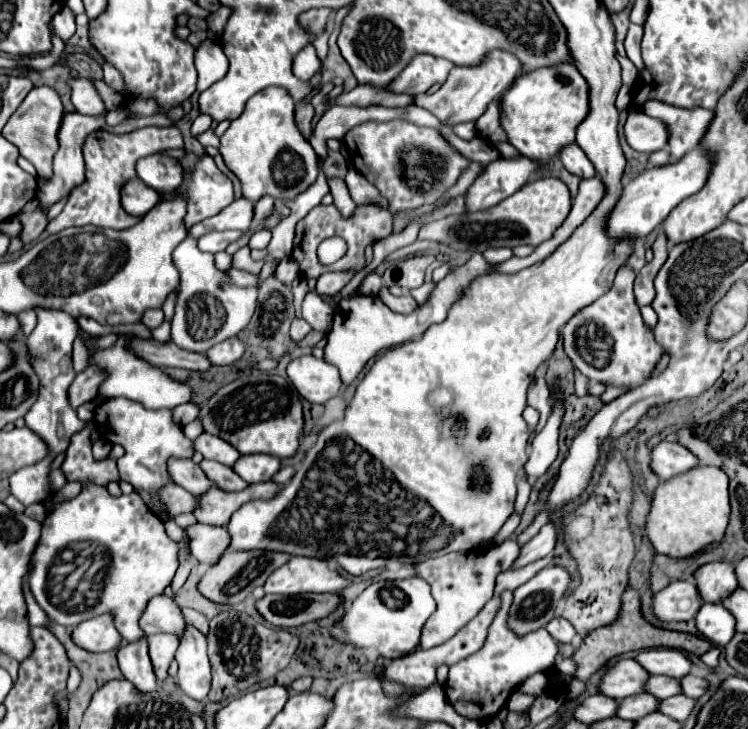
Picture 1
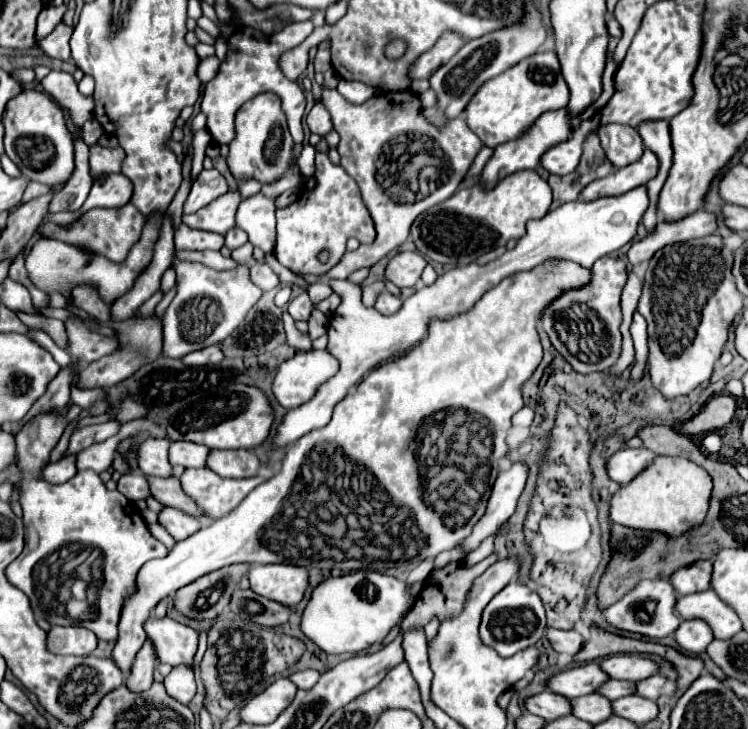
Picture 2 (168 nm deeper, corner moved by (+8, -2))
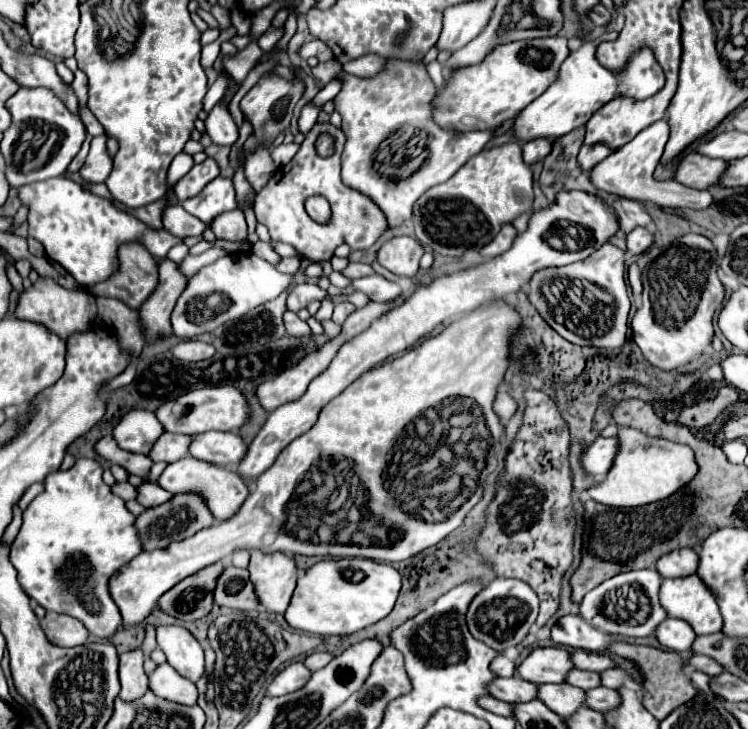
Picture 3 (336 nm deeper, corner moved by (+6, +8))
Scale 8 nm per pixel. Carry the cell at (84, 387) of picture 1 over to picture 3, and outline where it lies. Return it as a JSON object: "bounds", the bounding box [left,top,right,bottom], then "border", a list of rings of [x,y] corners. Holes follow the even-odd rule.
{"bounds":[140,258,188,342],"border":[[[170,258],[158,262],[160,280],[156,290],[152,292],[150,300],[140,306],[140,320],[144,324],[146,342],[154,342],[158,336],[168,336],[172,332],[170,326],[170,312],[184,292],[188,278],[180,272],[180,266]]]}

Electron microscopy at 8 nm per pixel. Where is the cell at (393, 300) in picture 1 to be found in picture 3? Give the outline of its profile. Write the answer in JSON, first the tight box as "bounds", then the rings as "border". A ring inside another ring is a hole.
{"bounds":[352,274,402,302],"border":[[[370,274],[370,276],[362,276],[358,280],[352,280],[354,290],[364,292],[370,300],[376,302],[390,302],[394,298],[398,298],[402,294],[402,288],[378,274]]]}

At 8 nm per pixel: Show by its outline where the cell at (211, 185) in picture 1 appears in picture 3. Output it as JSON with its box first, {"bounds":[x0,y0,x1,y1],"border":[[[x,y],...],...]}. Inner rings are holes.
{"bounds":[172,158,220,202],"border":[[[206,158],[202,164],[194,164],[194,166],[190,168],[190,172],[188,172],[182,180],[178,180],[178,182],[174,184],[172,192],[176,194],[178,202],[182,202],[182,200],[186,200],[186,198],[190,198],[190,196],[196,196],[196,194],[198,194],[210,180],[214,180],[218,174],[220,174],[220,170],[218,170],[216,160]]]}

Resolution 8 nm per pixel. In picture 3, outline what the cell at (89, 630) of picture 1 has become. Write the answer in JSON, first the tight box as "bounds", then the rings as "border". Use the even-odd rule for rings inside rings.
{"bounds":[40,612,88,646],"border":[[[46,612],[40,626],[48,640],[56,646],[80,646],[88,640],[88,630],[76,618],[56,612]]]}

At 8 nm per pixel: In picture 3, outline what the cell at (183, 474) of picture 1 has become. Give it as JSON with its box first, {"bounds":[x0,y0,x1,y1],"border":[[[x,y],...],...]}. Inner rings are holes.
{"bounds":[112,410,164,454],"border":[[[130,410],[122,416],[120,424],[112,430],[116,444],[126,452],[148,454],[152,444],[164,432],[162,424],[148,410]]]}

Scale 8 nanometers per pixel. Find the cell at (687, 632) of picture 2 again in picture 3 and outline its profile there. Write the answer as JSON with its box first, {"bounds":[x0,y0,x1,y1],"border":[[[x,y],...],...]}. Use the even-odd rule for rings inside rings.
{"bounds":[656,618,696,652],"border":[[[666,618],[658,628],[656,628],[656,640],[672,652],[686,652],[690,650],[696,634],[690,628],[690,624],[686,624],[684,620],[678,618]]]}

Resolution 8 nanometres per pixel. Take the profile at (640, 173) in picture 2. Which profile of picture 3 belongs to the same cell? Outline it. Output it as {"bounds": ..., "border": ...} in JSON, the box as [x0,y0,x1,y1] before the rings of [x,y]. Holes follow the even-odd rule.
{"bounds":[590,118,714,210],"border":[[[662,118],[654,124],[650,124],[648,128],[644,128],[642,132],[636,134],[636,138],[632,142],[628,142],[626,146],[618,148],[618,152],[612,152],[608,158],[604,158],[590,174],[592,184],[608,194],[616,194],[616,196],[624,196],[630,200],[642,200],[642,202],[652,202],[658,206],[672,206],[672,208],[694,208],[694,210],[702,210],[708,208],[714,198],[710,194],[710,190],[696,190],[696,188],[686,188],[680,186],[676,182],[658,182],[652,178],[654,168],[664,152],[664,144],[668,142],[670,136],[670,124]]]}

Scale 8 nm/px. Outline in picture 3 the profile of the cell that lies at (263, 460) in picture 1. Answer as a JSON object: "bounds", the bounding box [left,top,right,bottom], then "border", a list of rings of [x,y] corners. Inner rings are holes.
{"bounds":[190,432,246,464],"border":[[[204,432],[192,438],[190,456],[210,464],[238,464],[246,454],[242,438],[234,432]]]}

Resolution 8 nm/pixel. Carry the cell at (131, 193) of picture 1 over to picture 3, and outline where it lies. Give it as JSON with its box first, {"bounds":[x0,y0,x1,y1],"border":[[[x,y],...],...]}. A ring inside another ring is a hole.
{"bounds":[78,136,112,182],"border":[[[96,136],[90,140],[90,152],[84,166],[78,170],[88,182],[104,182],[112,170],[112,158],[106,152],[106,136]]]}

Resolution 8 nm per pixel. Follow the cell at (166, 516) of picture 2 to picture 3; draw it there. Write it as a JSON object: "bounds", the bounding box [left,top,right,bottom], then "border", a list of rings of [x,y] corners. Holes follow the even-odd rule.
{"bounds":[138,482,172,508],"border":[[[142,482],[138,488],[138,502],[144,506],[144,508],[150,508],[150,506],[158,506],[158,504],[164,504],[172,498],[170,492],[166,492],[164,488],[160,488],[158,484],[152,484],[152,482]]]}

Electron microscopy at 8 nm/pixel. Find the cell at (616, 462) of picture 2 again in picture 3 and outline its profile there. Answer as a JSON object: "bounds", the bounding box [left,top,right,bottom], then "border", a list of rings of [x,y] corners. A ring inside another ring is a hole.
{"bounds":[580,438,618,480],"border":[[[596,438],[590,446],[586,446],[580,456],[584,472],[596,480],[602,480],[614,462],[616,446],[618,446],[616,438]]]}

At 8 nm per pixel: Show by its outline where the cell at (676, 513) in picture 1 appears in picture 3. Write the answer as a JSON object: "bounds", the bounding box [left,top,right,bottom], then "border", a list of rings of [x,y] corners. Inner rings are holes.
{"bounds":[586,426,698,508],"border":[[[620,426],[618,428],[618,456],[614,458],[610,472],[606,474],[606,478],[600,484],[596,484],[594,488],[588,488],[586,492],[594,502],[600,502],[600,504],[614,506],[614,508],[634,508],[634,506],[644,506],[644,504],[668,498],[678,488],[688,484],[696,476],[696,472],[698,472],[698,464],[694,460],[694,452],[688,446],[676,444],[670,440],[662,440],[662,438],[650,438],[640,430]]]}

